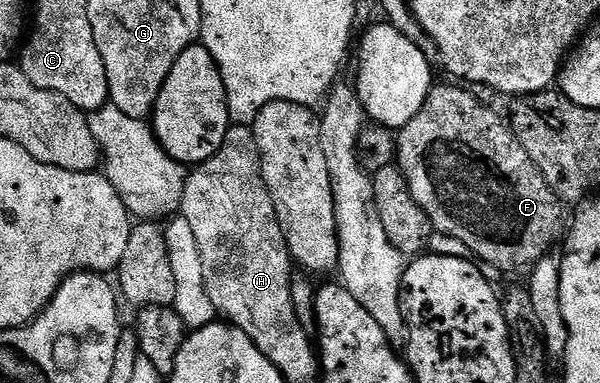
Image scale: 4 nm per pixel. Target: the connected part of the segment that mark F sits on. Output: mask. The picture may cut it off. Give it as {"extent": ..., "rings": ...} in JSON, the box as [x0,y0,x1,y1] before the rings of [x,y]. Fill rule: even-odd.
{"extent":[395,83,567,274],"rings":[[[438,83],[431,89],[419,114],[396,133],[395,163],[407,178],[411,198],[419,202],[436,231],[459,238],[481,264],[495,266],[502,274],[529,274],[542,258],[554,251],[556,244],[558,247],[567,228],[566,209],[550,190],[539,166],[531,162],[531,154],[523,150],[512,127],[502,117],[501,121],[479,97],[472,96],[468,87],[448,83]]]}

